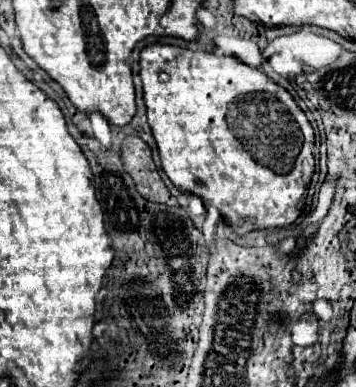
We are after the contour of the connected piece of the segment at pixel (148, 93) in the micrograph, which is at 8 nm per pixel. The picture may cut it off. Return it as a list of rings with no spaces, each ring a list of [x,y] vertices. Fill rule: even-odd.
[[[150,43],[140,51],[140,79],[144,85],[144,103],[148,109],[148,123],[152,127],[152,135],[158,143],[162,169],[166,171],[166,175],[178,189],[182,189],[186,193],[194,193],[194,195],[202,197],[204,201],[212,203],[238,235],[244,235],[252,229],[290,225],[296,221],[296,217],[302,213],[302,209],[306,205],[306,191],[308,191],[308,185],[310,185],[312,173],[314,173],[314,157],[312,157],[314,129],[308,123],[304,111],[296,105],[294,97],[284,87],[274,83],[264,71],[254,69],[254,67],[238,61],[236,57],[216,55],[212,51],[190,51],[184,47],[164,45],[164,43]]]

